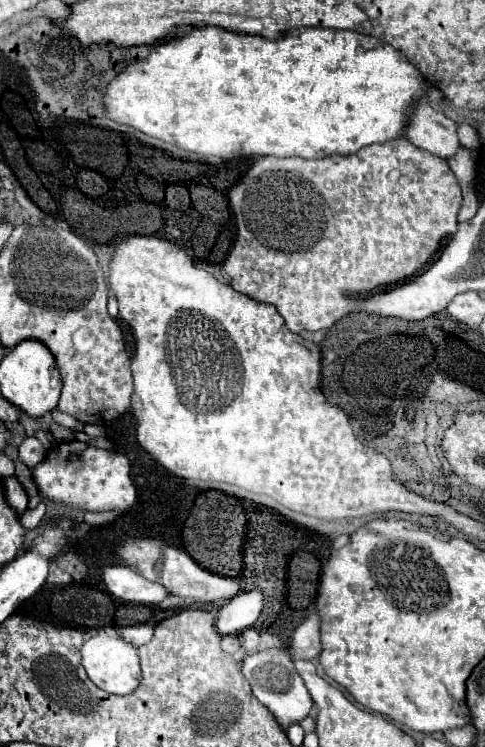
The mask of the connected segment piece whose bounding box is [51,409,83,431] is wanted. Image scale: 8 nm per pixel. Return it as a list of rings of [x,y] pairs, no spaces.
[[[53,411],[51,413],[51,419],[55,421],[55,423],[59,423],[59,425],[63,425],[63,427],[67,427],[67,429],[83,429],[83,425],[79,423],[79,421],[75,421],[71,415],[67,415],[67,413],[61,413],[61,411]]]

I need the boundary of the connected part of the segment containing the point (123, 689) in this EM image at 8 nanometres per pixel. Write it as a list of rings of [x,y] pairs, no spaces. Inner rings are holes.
[[[105,627],[95,637],[87,639],[83,649],[81,649],[81,655],[83,655],[81,663],[83,663],[89,679],[97,687],[105,689],[107,693],[127,695],[127,693],[133,693],[139,687],[141,661],[139,661],[137,647],[133,647],[131,643],[125,643],[125,639],[121,639],[117,635],[117,627]]]

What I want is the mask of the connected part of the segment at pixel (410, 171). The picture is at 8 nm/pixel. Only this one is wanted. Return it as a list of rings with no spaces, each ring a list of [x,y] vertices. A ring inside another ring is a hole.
[[[399,137],[395,141],[389,143],[381,143],[381,145],[369,145],[353,155],[331,155],[325,159],[303,159],[303,157],[289,157],[289,159],[279,159],[279,157],[261,157],[257,159],[251,169],[245,173],[245,177],[239,181],[239,185],[235,189],[231,189],[229,193],[229,203],[235,215],[235,225],[237,225],[237,237],[233,243],[233,249],[229,251],[227,259],[225,259],[225,271],[231,277],[231,287],[235,291],[241,291],[257,301],[265,301],[271,303],[279,309],[279,313],[283,315],[287,327],[293,333],[299,333],[303,329],[307,331],[319,331],[319,329],[327,329],[331,327],[335,321],[339,321],[341,317],[345,317],[347,313],[359,311],[359,299],[373,293],[377,287],[387,287],[387,285],[395,285],[407,277],[413,277],[419,273],[419,269],[429,261],[429,257],[439,249],[441,239],[455,235],[457,231],[457,213],[461,209],[461,187],[459,181],[455,177],[455,173],[451,171],[449,163],[429,151],[421,151],[419,147],[413,147],[413,143],[409,143],[409,139]]]

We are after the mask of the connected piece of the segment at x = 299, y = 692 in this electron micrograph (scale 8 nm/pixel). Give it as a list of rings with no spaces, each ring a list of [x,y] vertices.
[[[265,649],[253,655],[247,655],[241,663],[241,671],[245,679],[249,681],[251,691],[257,697],[257,701],[263,703],[273,713],[273,717],[277,719],[283,731],[287,731],[291,723],[301,723],[309,715],[313,707],[313,699],[307,687],[303,685],[303,679],[295,671],[293,659],[287,649]]]

